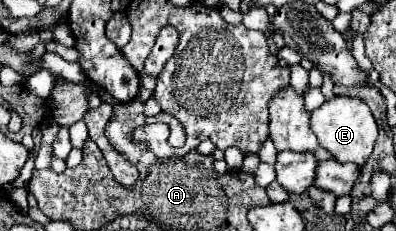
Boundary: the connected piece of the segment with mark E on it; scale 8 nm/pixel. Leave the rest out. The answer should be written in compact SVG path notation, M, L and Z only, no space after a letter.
M336 95L336 97L328 99L322 107L314 109L310 113L310 129L316 133L318 143L324 149L328 149L336 161L354 163L358 167L366 165L366 161L372 153L376 135L378 135L376 121L368 109L368 105L362 99L346 97L346 95Z

